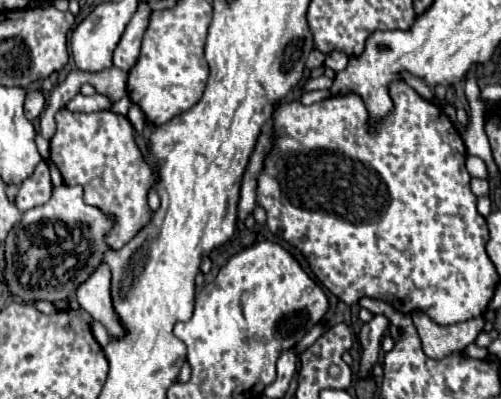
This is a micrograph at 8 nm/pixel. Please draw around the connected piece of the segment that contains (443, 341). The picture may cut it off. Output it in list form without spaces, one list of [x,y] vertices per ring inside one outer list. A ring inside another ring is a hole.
[[[421,310],[413,312],[413,322],[415,322],[419,338],[423,342],[423,352],[435,360],[445,358],[445,356],[449,356],[449,352],[463,350],[469,344],[473,344],[477,334],[485,326],[483,316],[471,318],[471,320],[459,322],[459,324],[451,324],[451,326],[441,326],[441,324],[435,324]]]

